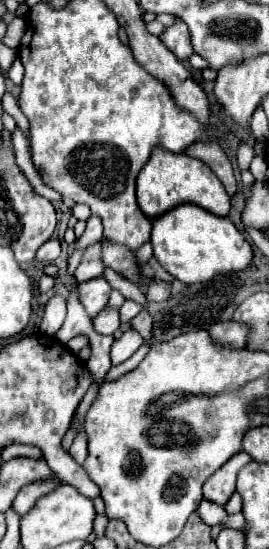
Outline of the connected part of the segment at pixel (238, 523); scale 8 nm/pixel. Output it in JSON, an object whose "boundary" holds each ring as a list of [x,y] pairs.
{"boundary":[[[202,501],[200,507],[196,509],[196,513],[200,513],[202,521],[208,525],[208,527],[216,527],[216,525],[222,525],[222,527],[232,527],[232,529],[242,529],[244,527],[244,517],[242,513],[238,515],[230,515],[226,513],[224,507],[212,503],[212,501]]]}

